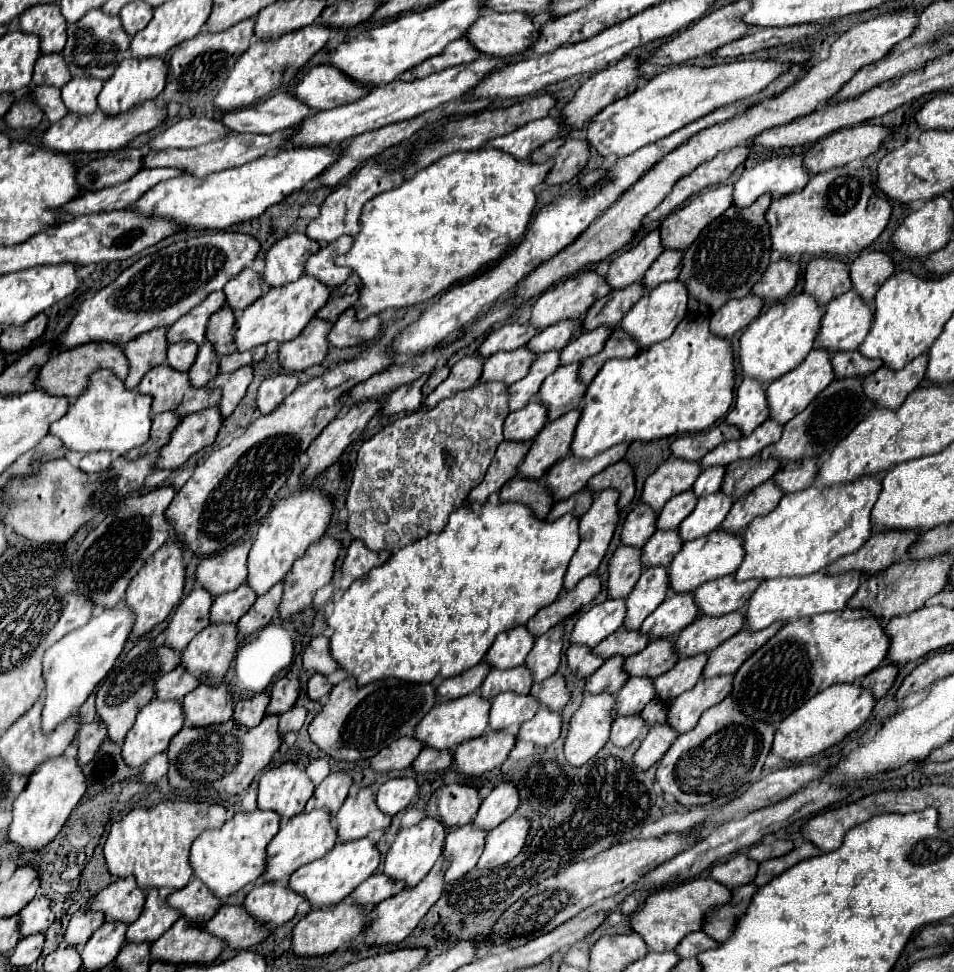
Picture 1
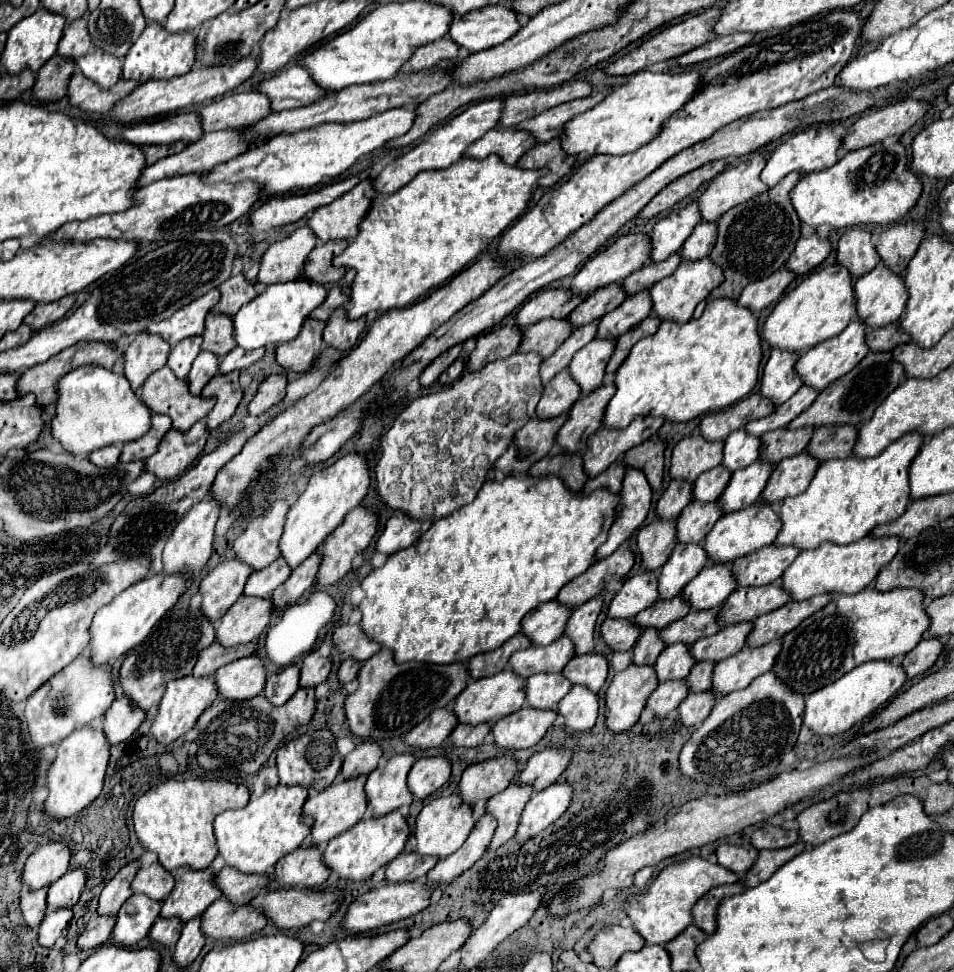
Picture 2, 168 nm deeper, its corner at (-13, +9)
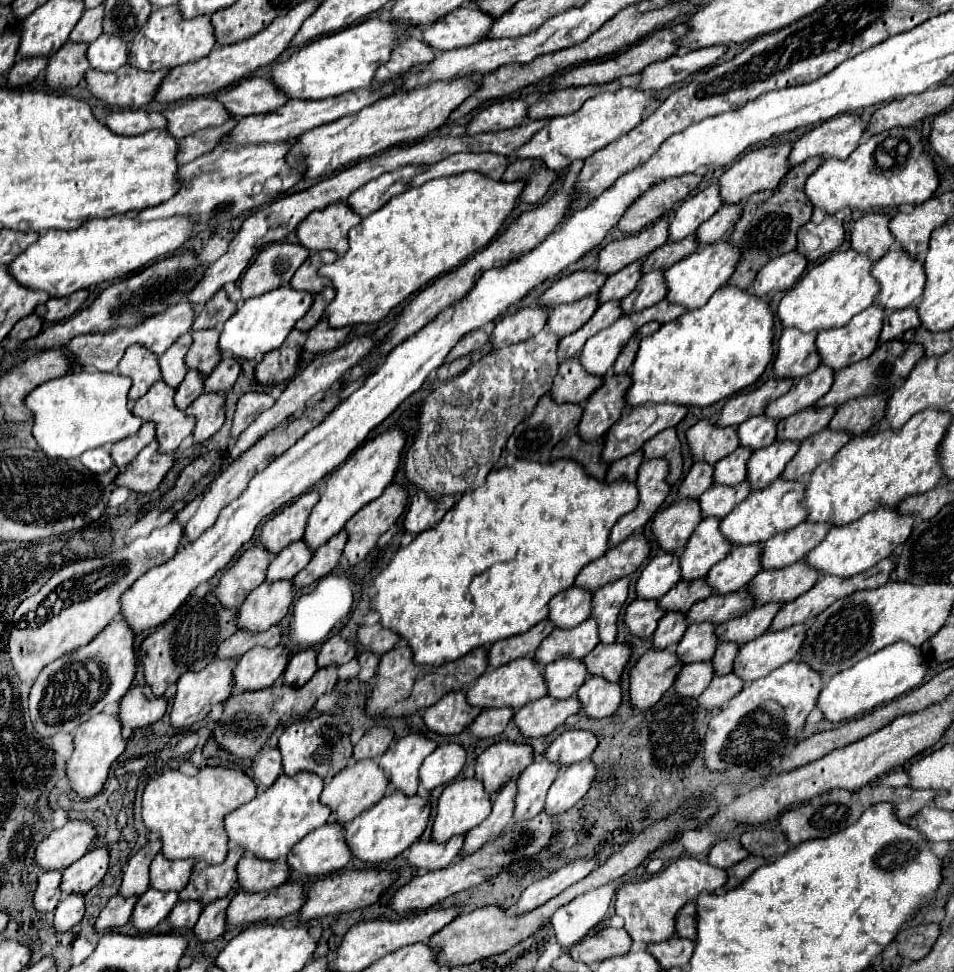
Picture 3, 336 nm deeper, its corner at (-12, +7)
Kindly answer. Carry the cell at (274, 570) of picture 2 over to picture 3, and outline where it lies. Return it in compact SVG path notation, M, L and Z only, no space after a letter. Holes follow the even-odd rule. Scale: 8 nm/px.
M303 539L287 545L279 555L273 557L269 569L267 569L267 581L279 581L279 579L293 579L313 557L313 551L307 549Z

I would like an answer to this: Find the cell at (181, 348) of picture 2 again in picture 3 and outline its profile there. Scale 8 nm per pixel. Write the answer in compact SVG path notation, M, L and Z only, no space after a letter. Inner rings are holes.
M183 333L161 357L159 357L159 367L161 367L161 379L169 385L169 387L177 387L185 373L187 373L187 367L185 367L185 353L189 351L191 347L191 333Z

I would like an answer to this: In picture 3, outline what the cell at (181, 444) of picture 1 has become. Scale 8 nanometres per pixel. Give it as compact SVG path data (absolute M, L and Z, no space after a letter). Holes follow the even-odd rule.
M157 441L149 443L125 469L119 471L115 485L127 487L135 493L151 493L159 487L165 473L171 469L173 461L163 459L157 453Z

